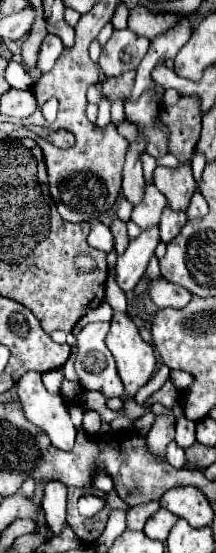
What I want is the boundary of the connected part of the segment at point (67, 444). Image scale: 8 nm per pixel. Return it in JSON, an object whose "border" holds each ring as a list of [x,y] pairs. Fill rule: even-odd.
{"border":[[[29,371],[19,379],[17,395],[27,419],[41,427],[57,449],[71,451],[77,429],[71,423],[67,401],[61,395],[51,395],[43,385],[41,375],[35,371]]]}

